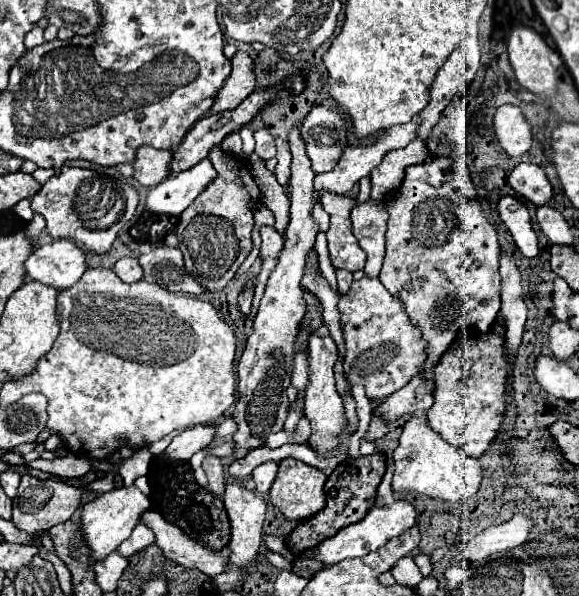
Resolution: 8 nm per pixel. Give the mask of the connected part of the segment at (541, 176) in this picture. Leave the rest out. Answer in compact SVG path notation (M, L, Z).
M519 163L509 175L509 185L517 195L535 207L545 205L553 197L553 189L545 177L545 171L535 163Z

